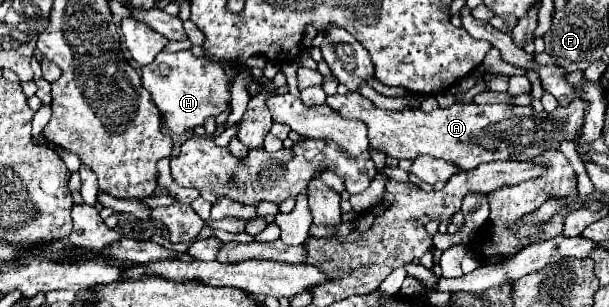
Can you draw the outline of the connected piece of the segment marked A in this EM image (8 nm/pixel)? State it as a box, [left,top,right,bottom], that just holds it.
[325,92,585,172]

